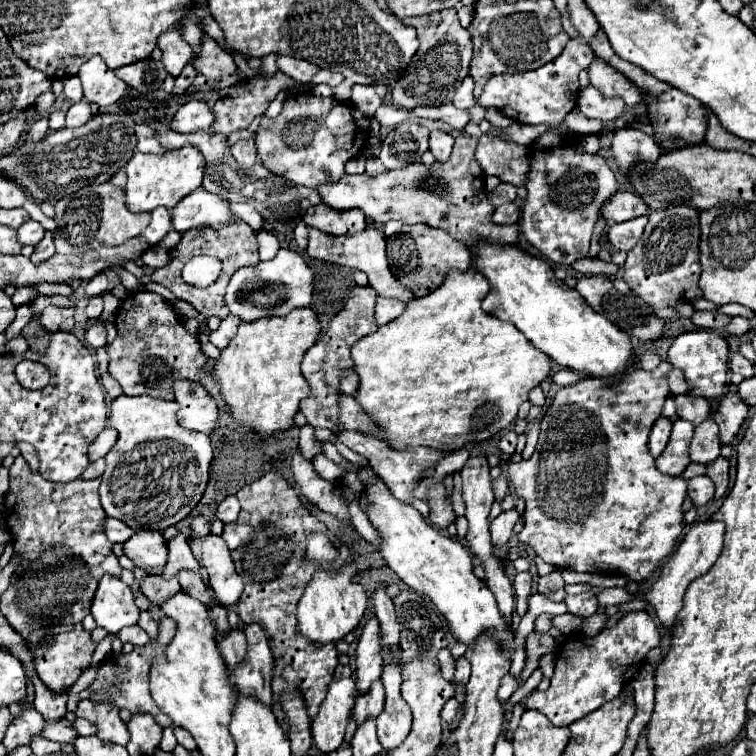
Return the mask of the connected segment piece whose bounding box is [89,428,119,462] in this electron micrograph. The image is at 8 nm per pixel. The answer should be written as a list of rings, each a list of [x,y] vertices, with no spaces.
[[[105,428],[91,444],[89,444],[89,462],[95,462],[103,456],[107,456],[107,452],[115,446],[117,440],[117,432],[113,428]]]

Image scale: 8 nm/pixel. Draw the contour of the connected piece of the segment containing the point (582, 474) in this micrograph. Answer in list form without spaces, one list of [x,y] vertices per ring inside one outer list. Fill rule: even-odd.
[[[661,362],[655,370],[641,370],[635,368],[629,374],[625,374],[619,382],[615,382],[613,386],[603,386],[605,382],[599,378],[583,378],[579,380],[575,386],[567,386],[561,388],[553,402],[547,406],[545,416],[541,418],[541,432],[539,432],[539,444],[533,452],[533,456],[529,460],[521,460],[517,464],[507,464],[507,476],[511,480],[511,486],[515,488],[517,496],[525,500],[525,526],[523,530],[517,534],[519,542],[529,544],[539,558],[543,558],[545,562],[553,564],[553,566],[561,566],[567,570],[575,570],[575,572],[593,572],[593,574],[621,574],[627,576],[629,580],[635,580],[639,584],[643,584],[647,580],[647,576],[661,564],[661,560],[665,560],[673,548],[677,538],[683,532],[683,512],[681,512],[681,504],[685,500],[687,494],[687,482],[683,478],[673,478],[667,474],[661,474],[655,468],[655,458],[651,456],[649,448],[647,448],[647,436],[651,432],[653,422],[661,416],[661,408],[665,398],[669,396],[669,388],[667,388],[667,372],[673,366],[669,362]]]

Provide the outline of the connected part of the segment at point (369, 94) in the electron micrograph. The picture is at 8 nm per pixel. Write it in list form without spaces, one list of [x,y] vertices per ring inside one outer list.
[[[353,86],[353,96],[351,102],[355,104],[357,110],[361,110],[367,118],[373,118],[375,110],[383,104],[383,100],[377,96],[375,86]]]

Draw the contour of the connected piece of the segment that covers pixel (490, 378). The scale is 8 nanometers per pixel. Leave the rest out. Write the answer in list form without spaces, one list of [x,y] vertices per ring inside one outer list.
[[[475,264],[467,272],[449,272],[437,290],[411,300],[399,318],[379,326],[375,334],[361,338],[353,346],[351,356],[361,382],[355,400],[385,430],[385,440],[391,448],[429,446],[435,450],[459,450],[465,442],[489,440],[513,424],[529,390],[549,376],[553,360],[531,346],[513,324],[501,322],[481,308],[487,292],[489,282]]]

